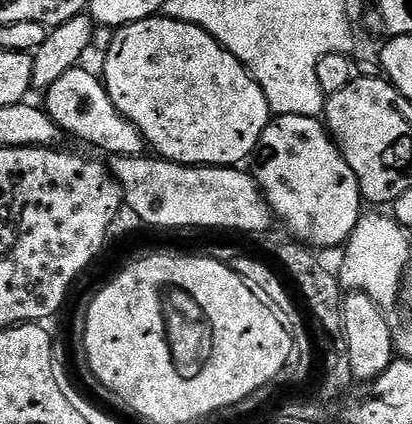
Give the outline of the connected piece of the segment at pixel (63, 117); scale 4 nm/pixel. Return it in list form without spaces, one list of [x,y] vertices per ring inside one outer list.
[[[75,66],[45,91],[45,110],[48,117],[70,138],[72,135],[99,151],[108,151],[108,156],[143,155],[143,134],[119,112],[117,105],[113,105],[102,78],[96,72],[94,75],[93,72],[86,71],[84,67]]]

